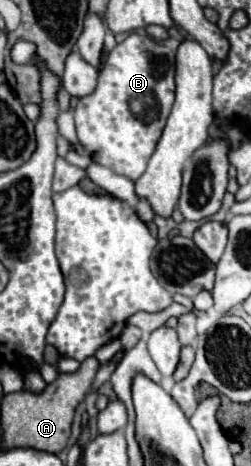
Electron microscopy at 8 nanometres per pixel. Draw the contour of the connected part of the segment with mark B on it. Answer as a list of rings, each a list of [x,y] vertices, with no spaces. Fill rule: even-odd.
[[[131,33],[123,43],[109,51],[95,93],[79,99],[73,109],[79,143],[89,157],[103,167],[113,169],[137,181],[147,167],[151,153],[163,133],[175,99],[175,51],[163,43]]]

